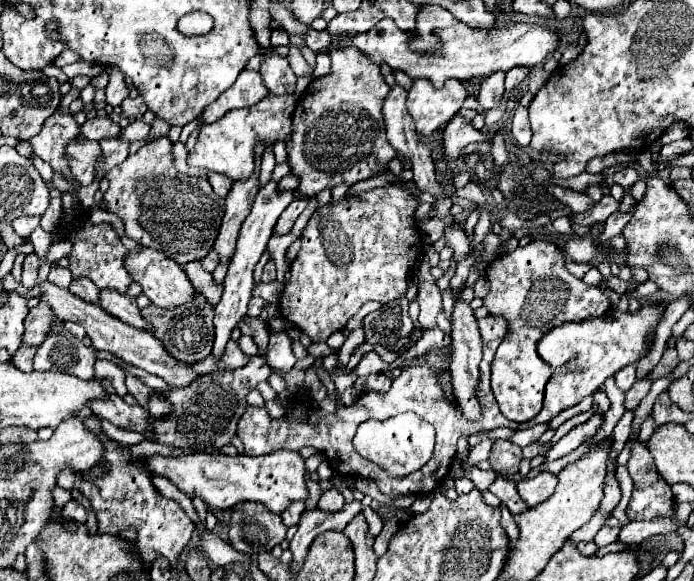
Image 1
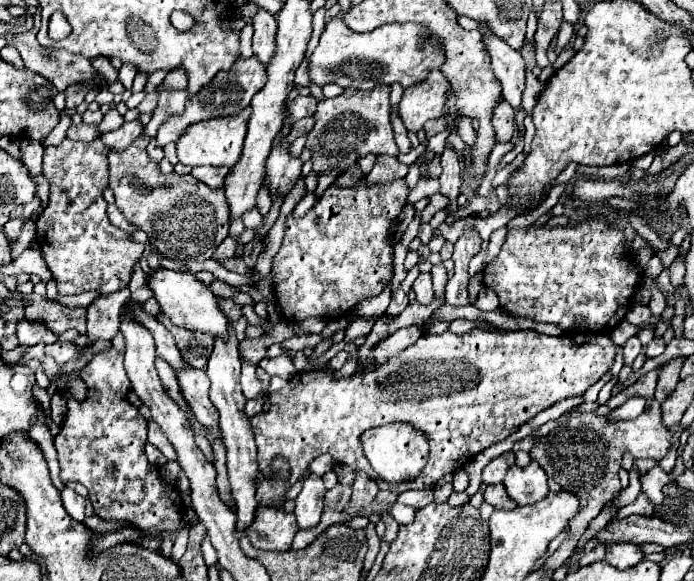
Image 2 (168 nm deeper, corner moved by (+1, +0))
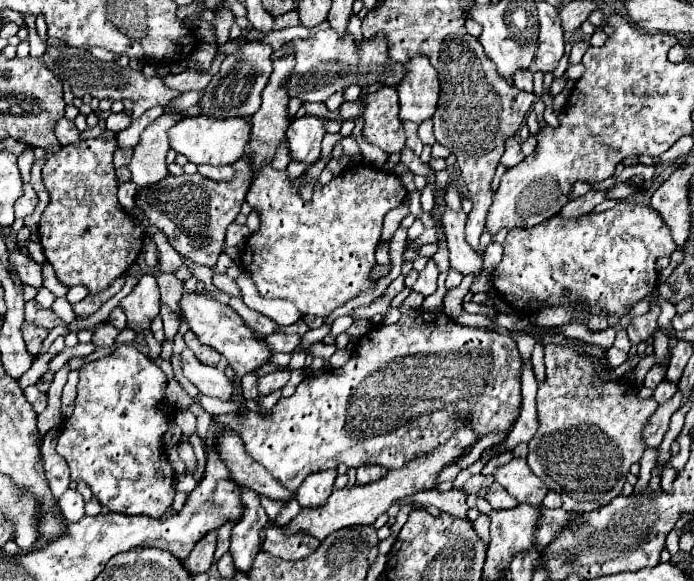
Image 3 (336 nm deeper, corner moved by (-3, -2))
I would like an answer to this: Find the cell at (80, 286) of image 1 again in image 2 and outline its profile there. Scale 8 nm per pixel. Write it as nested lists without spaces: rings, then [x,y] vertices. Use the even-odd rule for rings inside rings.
[[[118,291],[114,295],[100,295],[88,305],[88,345],[98,339],[112,339],[120,331],[120,309],[130,299],[130,291]]]

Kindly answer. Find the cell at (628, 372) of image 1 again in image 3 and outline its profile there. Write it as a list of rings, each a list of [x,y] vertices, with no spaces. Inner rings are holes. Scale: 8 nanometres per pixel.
[[[654,301],[648,313],[634,315],[630,319],[630,325],[628,325],[626,331],[628,331],[628,337],[630,337],[632,345],[638,345],[640,341],[646,341],[656,331],[656,327],[658,327],[658,315],[660,315],[660,307]]]

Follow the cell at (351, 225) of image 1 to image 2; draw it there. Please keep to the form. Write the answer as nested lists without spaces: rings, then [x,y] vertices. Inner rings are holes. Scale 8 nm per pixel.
[[[404,179],[380,185],[366,185],[364,181],[358,181],[354,187],[330,185],[304,217],[286,219],[284,241],[272,261],[272,271],[276,273],[274,293],[286,321],[294,323],[308,317],[334,319],[350,315],[360,301],[376,297],[386,289],[388,281],[394,275],[394,245],[390,241],[392,225],[394,221],[398,221],[398,215],[406,205],[408,193],[410,191]]]

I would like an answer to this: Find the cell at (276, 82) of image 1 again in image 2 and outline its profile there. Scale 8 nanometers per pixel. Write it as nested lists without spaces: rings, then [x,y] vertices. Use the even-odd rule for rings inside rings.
[[[260,9],[254,17],[254,39],[252,39],[254,57],[268,65],[276,53],[276,19],[266,9]]]

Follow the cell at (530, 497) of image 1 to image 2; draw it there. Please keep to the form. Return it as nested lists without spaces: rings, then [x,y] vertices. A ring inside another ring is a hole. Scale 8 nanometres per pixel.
[[[532,461],[526,469],[514,467],[506,473],[504,485],[508,495],[518,505],[532,505],[548,495],[548,481],[542,467],[538,467],[536,461]]]

